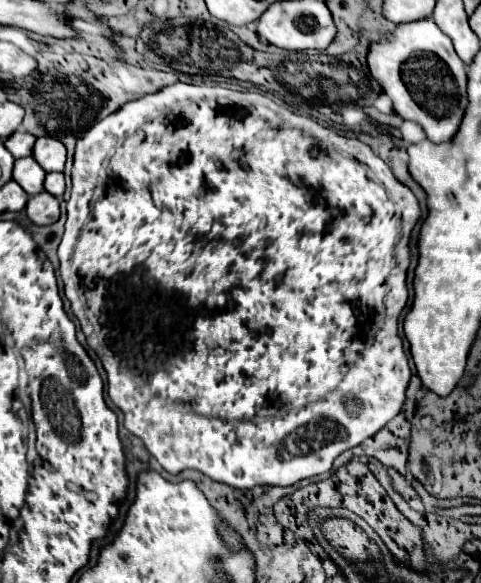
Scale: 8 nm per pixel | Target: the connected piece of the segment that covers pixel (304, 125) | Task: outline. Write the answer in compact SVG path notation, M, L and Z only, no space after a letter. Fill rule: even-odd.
M176 83L176 85L170 85L170 87L164 87L164 89L160 89L160 91L158 91L158 93L154 93L154 95L144 95L144 97L140 97L140 99L136 99L136 101L130 101L130 103L126 103L126 105L122 105L122 107L120 107L120 109L118 109L118 111L116 111L116 113L112 113L112 115L108 115L108 117L106 117L106 119L102 119L102 121L100 121L100 123L96 123L96 125L94 125L94 127L92 127L92 129L90 129L90 131L88 131L88 133L86 133L86 135L84 135L84 137L82 137L82 139L78 139L78 143L76 143L76 153L74 153L74 167L72 167L72 197L70 197L70 201L68 201L68 221L66 221L66 233L64 233L64 239L62 239L62 243L60 243L60 247L58 247L58 259L60 259L60 271L62 271L62 281L64 281L64 287L66 287L66 291L64 291L64 293L66 293L66 297L68 297L68 301L70 301L70 305L72 305L72 313L74 313L74 315L76 315L76 319L78 319L78 321L80 321L80 327L82 327L82 331L84 331L84 335L86 335L86 339L88 339L88 345L90 345L90 347L92 347L92 349L96 349L96 353L98 353L98 355L100 355L100 359L102 359L102 365L104 365L104 369L106 369L106 375L108 375L108 395L110 395L110 399L112 399L112 403L114 403L114 405L116 405L116 407L118 407L118 409L122 409L122 413L124 413L124 427L126 427L126 429L128 429L128 431L130 431L130 433L132 433L132 435L136 435L136 437L140 437L140 439L142 439L142 441L144 441L144 445L146 445L146 449L148 449L148 451L150 451L150 453L152 453L152 455L154 455L154 457L156 457L156 459L158 459L158 463L160 463L160 465L162 465L162 467L164 467L164 469L166 469L166 471L168 471L168 473L172 473L172 475L176 475L176 473L180 473L180 471L184 471L184 469L196 469L196 471L200 471L200 473L204 473L204 475L206 475L206 477L210 477L210 479L212 479L212 481L220 481L220 483L226 483L226 485L230 485L230 487L236 487L236 489L252 489L252 487L256 487L256 485L282 485L282 487L288 487L288 485L294 485L294 483L298 483L298 481L302 481L302 479L308 479L308 477L314 477L314 475L320 475L320 473L326 473L326 471L330 471L330 467L332 467L332 461L334 461L334 459L336 459L336 457L338 457L338 455L340 455L340 453L342 453L342 451L346 451L346 449L352 449L352 447L356 447L356 445L360 445L360 443L362 443L362 441L364 441L364 439L368 439L368 437L372 437L372 435L374 435L374 433L376 433L376 431L380 431L380 427L384 427L384 423L388 423L388 421L390 421L390 419L394 419L394 417L396 417L396 415L398 415L398 413L400 413L400 407L402 407L402 403L404 403L404 391L406 391L406 387L408 387L408 381L410 381L410 365L408 365L408 359L406 359L406 353L404 353L404 347L402 347L402 341L400 341L400 337L398 337L398 317L400 317L400 313L402 313L402 309L404 309L404 305L406 305L406 301L408 301L408 289L406 289L406 269L408 269L408 265L410 265L410 247L408 247L408 237L410 237L410 233L412 233L412 229L414 229L414 225L416 225L416 221L418 221L418 219L420 219L420 205L418 205L418 201L416 201L416 197L414 197L414 195L412 195L412 191L410 191L410 189L408 189L408 187L404 187L404 185L402 185L402 183L400 183L400 181L398 181L398 179L396 179L396 177L394 177L394 173L392 173L392 171L390 171L390 169L388 169L388 165L386 165L386 163L384 163L384 161L382 161L382 159L380 159L380 157L378 157L378 155L374 155L374 153L372 153L372 151L370 151L370 147L368 147L368 145L364 145L364 143L360 143L360 141L358 141L358 139L356 139L356 138L348 138L348 137L346 137L346 136L343 136L343 135L340 135L340 134L338 134L338 133L337 133L337 132L336 132L336 130L334 130L334 129L333 129L333 128L330 128L330 127L324 127L324 126L323 126L323 125L321 125L321 124L320 124L320 123L318 123L318 122L317 122L317 121L316 121L316 120L314 120L314 119L312 119L312 118L310 118L310 117L305 117L305 116L301 116L301 115L298 115L298 114L296 114L296 113L292 113L292 111L288 111L288 109L286 109L286 107L282 107L282 105L276 105L276 102L274 102L274 101L273 101L273 100L272 100L272 98L271 98L271 96L270 96L270 97L269 97L269 96L266 96L266 94L265 94L265 93L263 93L263 92L261 92L261 91L253 91L253 92L250 92L250 90L249 90L249 91L244 91L244 92L242 92L242 91L241 91L241 92L240 92L240 91L230 91L230 89L224 89L224 87L208 87L208 85L186 85L186 83ZM256 141L260 141L260 145L258 145L258 149L256 149L256 147L254 147L254 143L256 143ZM242 161L246 161L246 163L248 163L248 165L250 165L250 173L248 173L248 171L242 171L242 167L240 167L240 163L242 163ZM230 165L238 165L238 167L240 167L240 169L238 169L238 171L232 171L232 167L230 167ZM366 327L372 327L372 339L370 339L370 343L360 343L360 341L362 341L362 339L364 339L364 335L366 335L366 333L364 333L364 329L366 329Z

